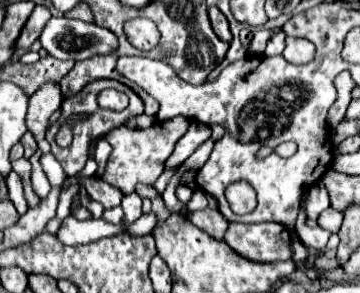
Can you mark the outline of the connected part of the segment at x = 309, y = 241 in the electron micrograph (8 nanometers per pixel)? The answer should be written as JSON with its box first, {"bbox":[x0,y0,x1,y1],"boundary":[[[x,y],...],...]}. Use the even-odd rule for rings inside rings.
{"bbox":[295,189,331,250],"boundary":[[[306,189],[303,191],[303,194],[301,194],[300,210],[302,221],[304,222],[297,222],[297,224],[295,224],[295,232],[297,232],[299,240],[301,240],[305,246],[309,246],[309,248],[315,248],[315,250],[321,250],[321,248],[325,248],[325,244],[327,244],[327,240],[329,240],[329,236],[331,236],[331,234],[329,234],[327,230],[319,228],[319,226],[315,226],[315,228],[309,228],[309,226],[305,226],[307,215],[303,210],[303,202],[305,202],[308,192],[309,190]]]}

